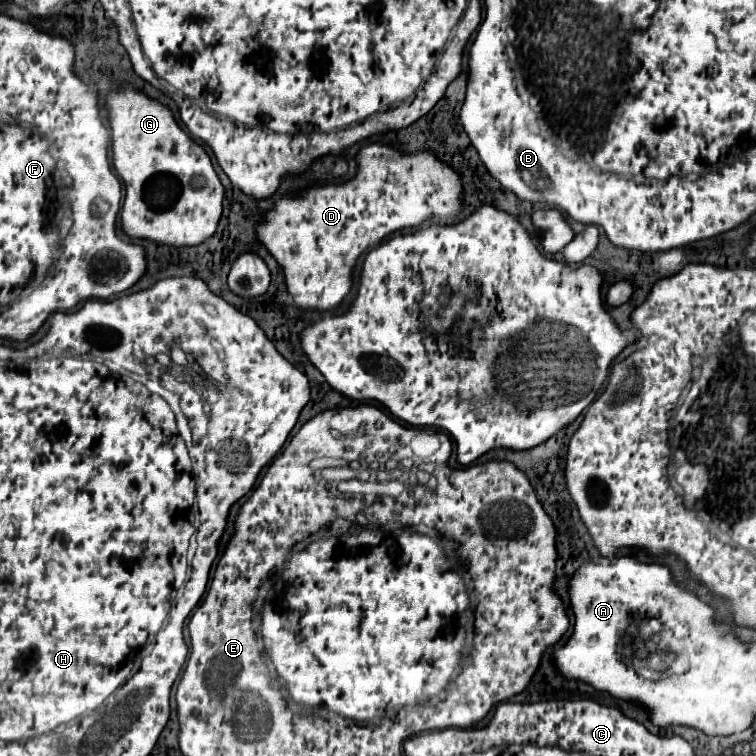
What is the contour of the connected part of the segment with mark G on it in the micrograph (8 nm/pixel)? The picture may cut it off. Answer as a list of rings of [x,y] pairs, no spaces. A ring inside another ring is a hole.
[[[134,88],[116,90],[108,96],[108,112],[112,136],[122,136],[112,144],[114,150],[114,168],[124,180],[126,198],[122,204],[122,228],[132,238],[146,238],[156,244],[168,246],[196,246],[208,240],[218,226],[222,216],[222,198],[224,186],[218,180],[218,174],[210,162],[206,150],[196,144],[172,118],[172,112],[156,100],[150,100]]]

